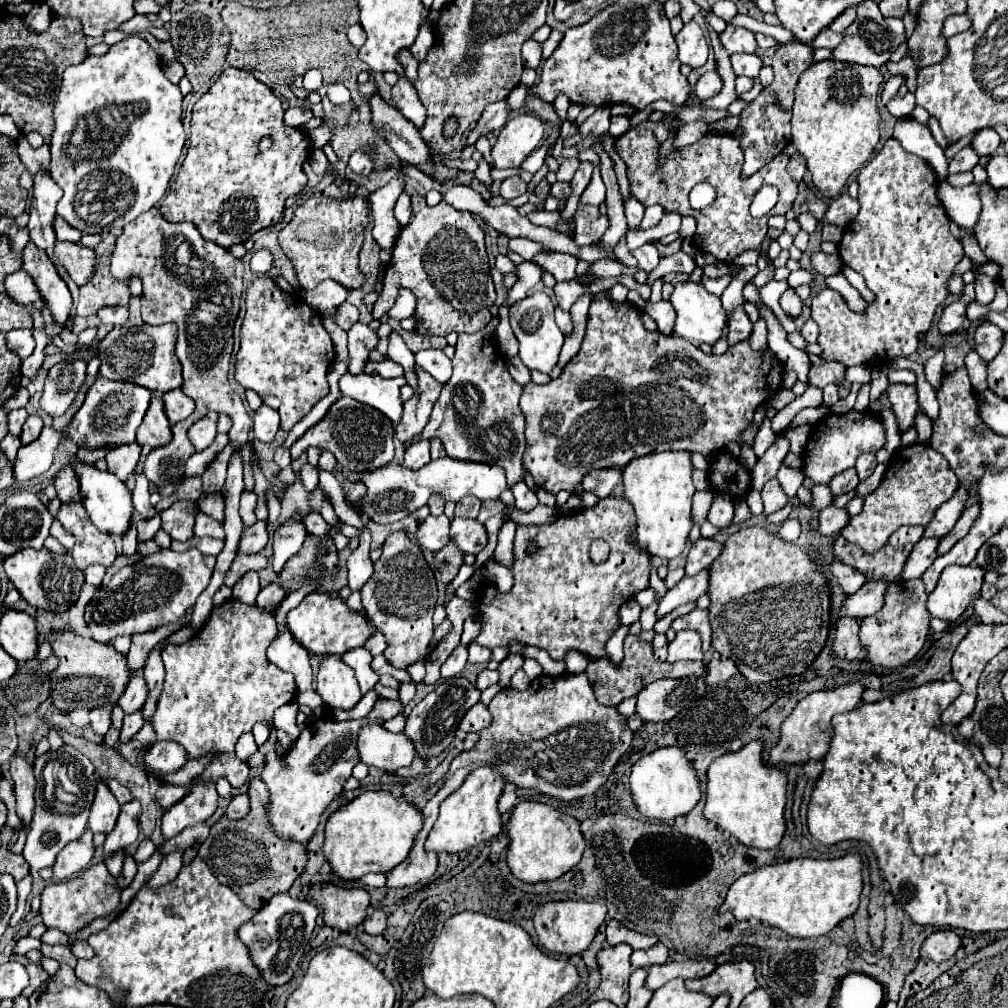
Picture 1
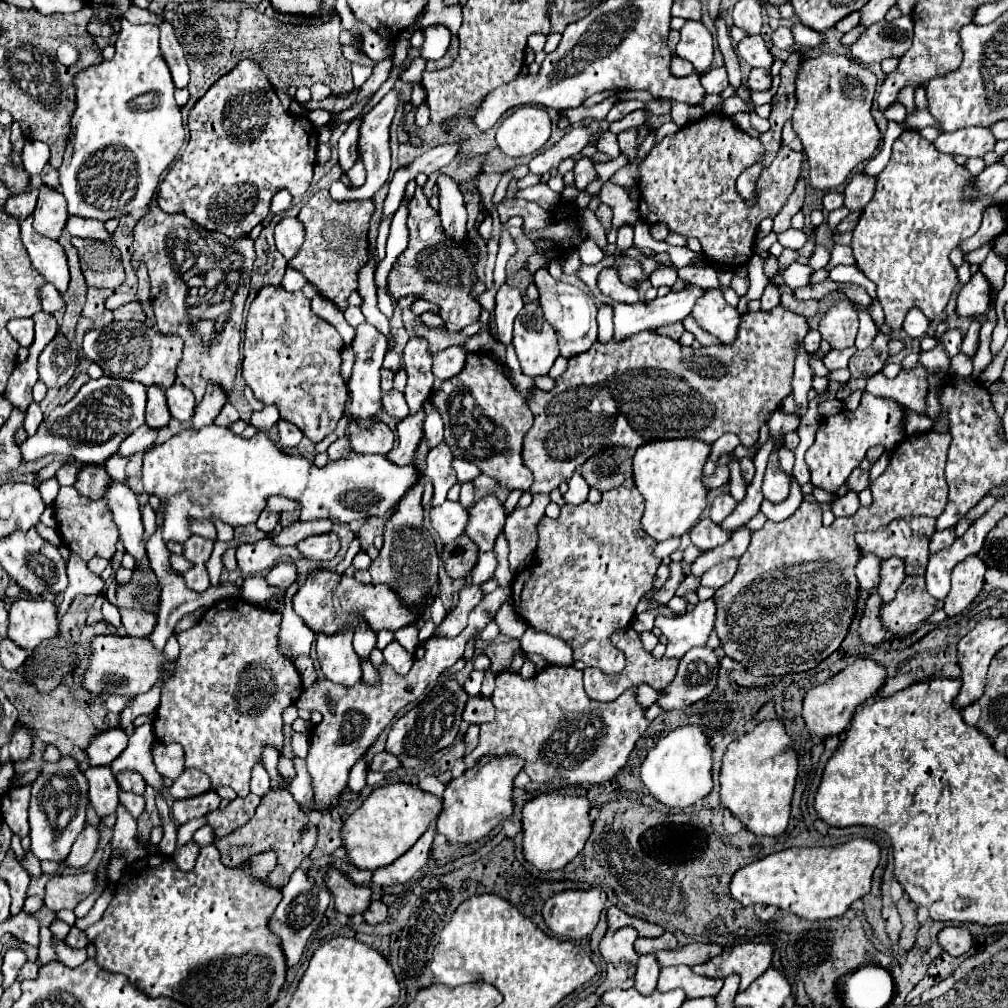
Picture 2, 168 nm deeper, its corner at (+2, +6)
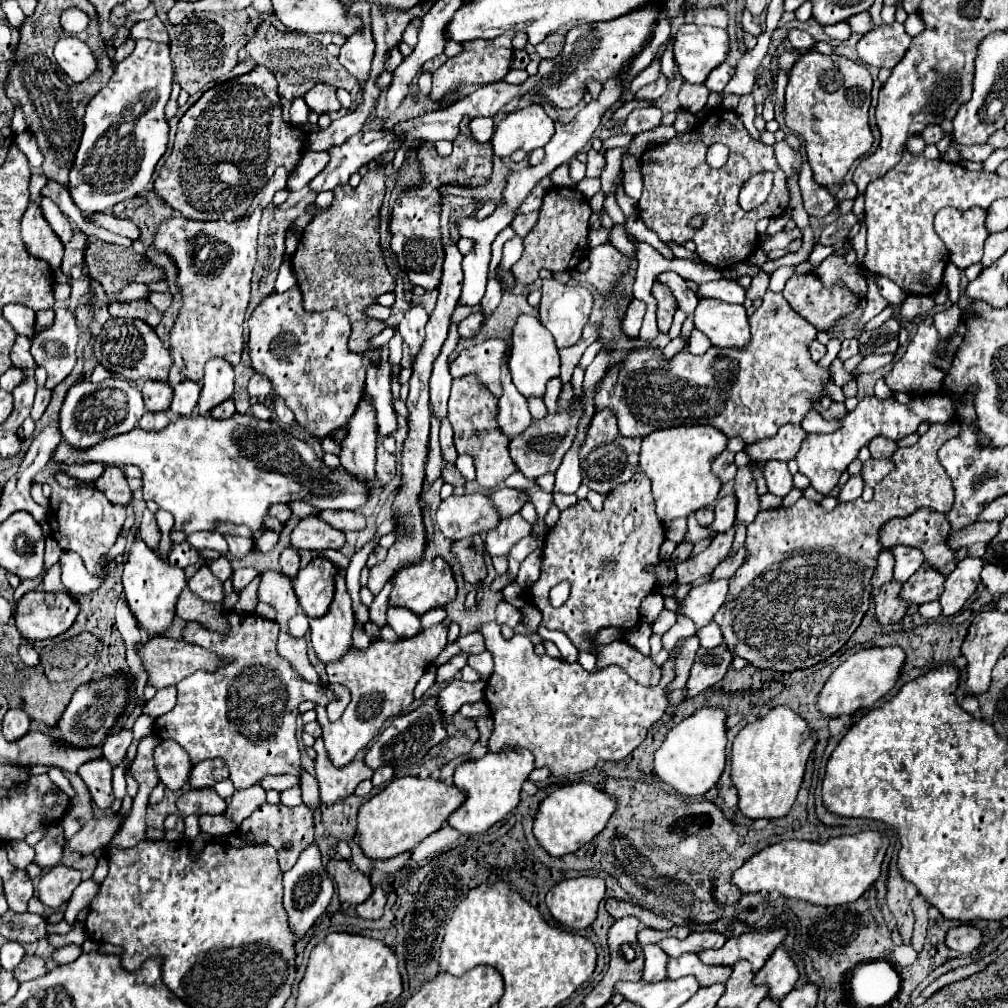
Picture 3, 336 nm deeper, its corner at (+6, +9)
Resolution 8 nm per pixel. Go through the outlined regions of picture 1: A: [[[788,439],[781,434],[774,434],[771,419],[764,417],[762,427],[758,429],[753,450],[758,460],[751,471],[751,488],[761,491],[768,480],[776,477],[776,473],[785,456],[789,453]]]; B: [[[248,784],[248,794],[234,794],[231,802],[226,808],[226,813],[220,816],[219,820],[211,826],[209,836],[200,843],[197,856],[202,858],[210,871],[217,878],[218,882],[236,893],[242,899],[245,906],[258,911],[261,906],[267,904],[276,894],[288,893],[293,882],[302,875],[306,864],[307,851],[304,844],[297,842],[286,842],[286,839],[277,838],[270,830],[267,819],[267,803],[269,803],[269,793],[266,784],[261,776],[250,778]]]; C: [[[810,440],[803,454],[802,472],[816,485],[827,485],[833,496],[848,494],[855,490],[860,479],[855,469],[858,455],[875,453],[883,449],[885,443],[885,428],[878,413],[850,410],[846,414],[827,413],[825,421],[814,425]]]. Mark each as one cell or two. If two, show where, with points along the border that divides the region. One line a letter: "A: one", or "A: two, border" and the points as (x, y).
A: two, border (777, 435), (768, 447), (758, 457)
B: two, border (247, 794), (249, 809), (243, 817), (230, 818), (224, 816)
C: two, border (854, 467), (849, 467), (840, 472), (827, 485)

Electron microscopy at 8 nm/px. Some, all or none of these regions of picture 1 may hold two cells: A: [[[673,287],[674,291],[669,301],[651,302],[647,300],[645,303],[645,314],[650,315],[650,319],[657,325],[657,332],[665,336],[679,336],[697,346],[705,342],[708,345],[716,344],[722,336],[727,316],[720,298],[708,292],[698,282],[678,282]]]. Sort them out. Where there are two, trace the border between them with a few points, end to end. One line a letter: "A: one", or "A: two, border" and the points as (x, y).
A: two, border (669, 301), (675, 314), (672, 334)

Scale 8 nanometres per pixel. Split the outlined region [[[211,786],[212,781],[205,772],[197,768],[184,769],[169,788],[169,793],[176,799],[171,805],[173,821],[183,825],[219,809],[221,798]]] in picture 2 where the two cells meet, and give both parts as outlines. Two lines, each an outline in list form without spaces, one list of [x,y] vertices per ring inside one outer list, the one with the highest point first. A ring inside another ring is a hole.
[[[197,768],[184,769],[182,775],[177,780],[173,780],[169,793],[175,799],[181,800],[183,798],[193,798],[203,792],[209,792],[211,786],[212,781],[209,780],[208,775],[205,775],[205,772],[201,772]]]
[[[212,789],[193,798],[176,799],[176,802],[171,805],[173,821],[183,825],[198,817],[205,817],[208,813],[219,809],[220,799]]]

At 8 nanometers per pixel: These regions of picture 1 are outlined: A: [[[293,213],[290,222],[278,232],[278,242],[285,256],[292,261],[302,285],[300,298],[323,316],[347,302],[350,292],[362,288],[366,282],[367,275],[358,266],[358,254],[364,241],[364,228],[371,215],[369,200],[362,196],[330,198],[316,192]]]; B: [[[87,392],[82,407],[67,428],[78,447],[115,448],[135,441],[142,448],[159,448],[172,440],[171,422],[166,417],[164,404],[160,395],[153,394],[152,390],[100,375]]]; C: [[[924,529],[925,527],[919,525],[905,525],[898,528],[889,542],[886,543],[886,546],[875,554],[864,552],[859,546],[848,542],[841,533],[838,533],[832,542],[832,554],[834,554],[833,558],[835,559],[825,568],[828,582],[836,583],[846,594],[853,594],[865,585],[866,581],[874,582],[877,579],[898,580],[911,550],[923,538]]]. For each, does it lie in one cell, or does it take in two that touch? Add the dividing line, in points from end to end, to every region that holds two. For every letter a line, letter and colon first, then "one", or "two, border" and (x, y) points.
A: two, border (302, 290), (313, 288), (320, 281), (327, 278), (338, 281), (351, 290)
B: two, border (154, 394), (151, 397), (141, 423), (137, 427), (135, 440)
C: two, border (834, 559), (852, 565), (864, 575), (866, 580)

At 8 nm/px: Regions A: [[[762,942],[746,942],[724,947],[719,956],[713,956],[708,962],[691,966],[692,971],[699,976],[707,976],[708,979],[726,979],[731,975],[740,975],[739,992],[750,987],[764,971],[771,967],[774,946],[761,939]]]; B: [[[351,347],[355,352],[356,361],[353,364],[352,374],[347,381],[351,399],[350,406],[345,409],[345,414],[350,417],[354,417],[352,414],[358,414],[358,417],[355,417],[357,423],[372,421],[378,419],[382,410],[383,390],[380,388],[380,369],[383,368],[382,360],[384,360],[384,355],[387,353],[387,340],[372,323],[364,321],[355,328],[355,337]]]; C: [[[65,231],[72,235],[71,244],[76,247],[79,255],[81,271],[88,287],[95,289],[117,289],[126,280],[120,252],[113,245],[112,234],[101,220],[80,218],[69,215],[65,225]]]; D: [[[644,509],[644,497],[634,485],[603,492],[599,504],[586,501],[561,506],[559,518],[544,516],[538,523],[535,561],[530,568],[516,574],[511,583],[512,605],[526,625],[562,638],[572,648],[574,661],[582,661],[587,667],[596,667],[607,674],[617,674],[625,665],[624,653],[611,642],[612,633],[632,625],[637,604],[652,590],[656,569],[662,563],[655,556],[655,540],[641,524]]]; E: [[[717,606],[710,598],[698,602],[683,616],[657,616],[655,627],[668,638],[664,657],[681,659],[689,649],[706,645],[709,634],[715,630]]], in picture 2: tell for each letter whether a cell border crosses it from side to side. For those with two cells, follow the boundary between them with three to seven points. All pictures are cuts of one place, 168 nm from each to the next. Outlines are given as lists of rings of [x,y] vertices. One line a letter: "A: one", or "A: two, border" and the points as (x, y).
A: one
B: one
C: two, border (72, 237), (78, 236), (110, 241)
D: one
E: one

